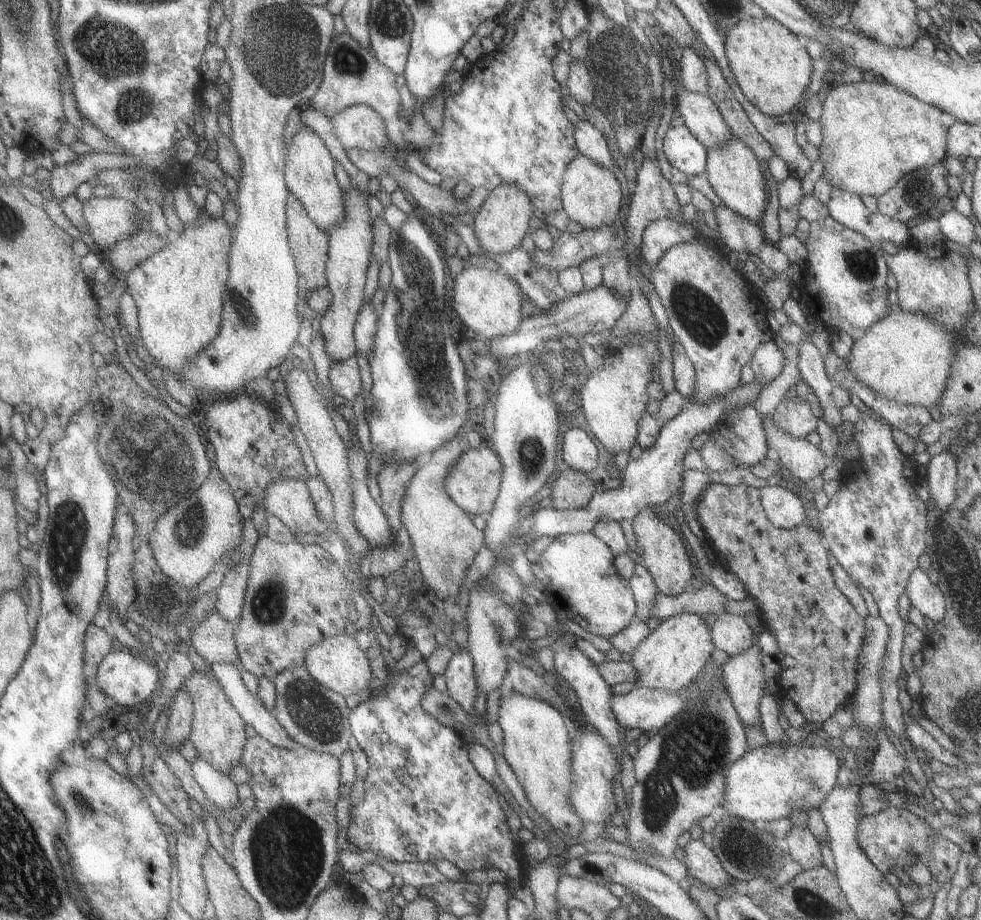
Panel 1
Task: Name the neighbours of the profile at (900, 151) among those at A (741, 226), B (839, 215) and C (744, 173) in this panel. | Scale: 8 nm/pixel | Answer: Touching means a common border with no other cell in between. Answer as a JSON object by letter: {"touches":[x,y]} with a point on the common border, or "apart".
{"A":"apart","B":{"touches":[846,191]},"C":"apart"}

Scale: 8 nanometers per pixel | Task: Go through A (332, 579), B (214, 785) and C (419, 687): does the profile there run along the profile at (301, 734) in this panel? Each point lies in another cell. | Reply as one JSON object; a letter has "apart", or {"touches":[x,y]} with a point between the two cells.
{"A":{"touches":[286,669]},"B":"apart","C":{"touches":[350,727]}}

